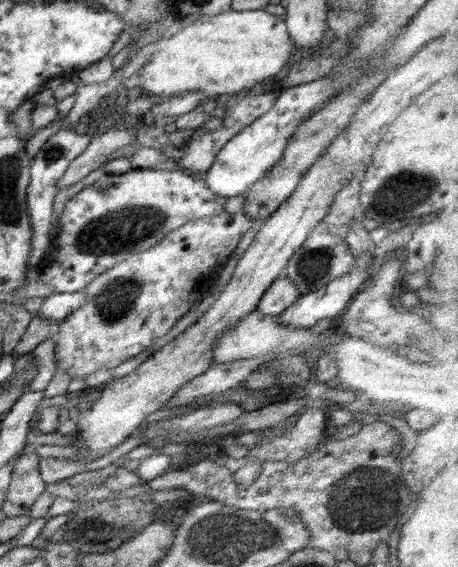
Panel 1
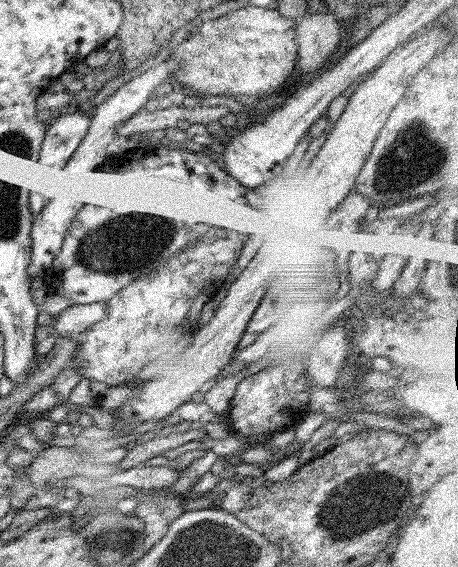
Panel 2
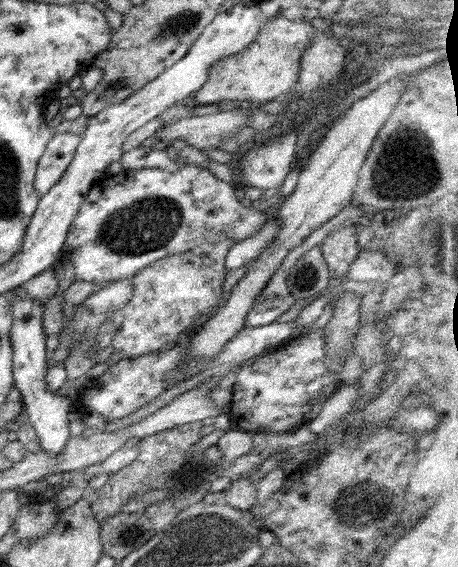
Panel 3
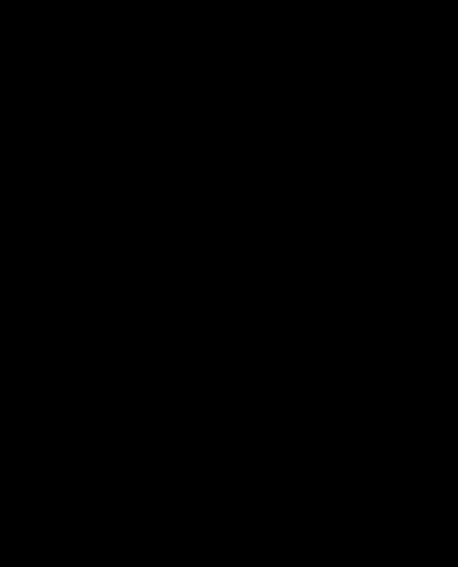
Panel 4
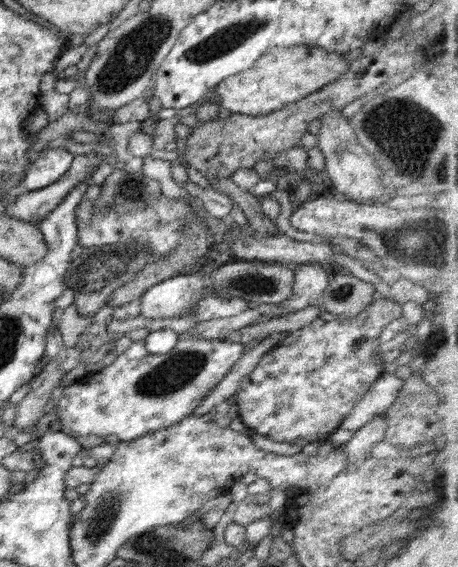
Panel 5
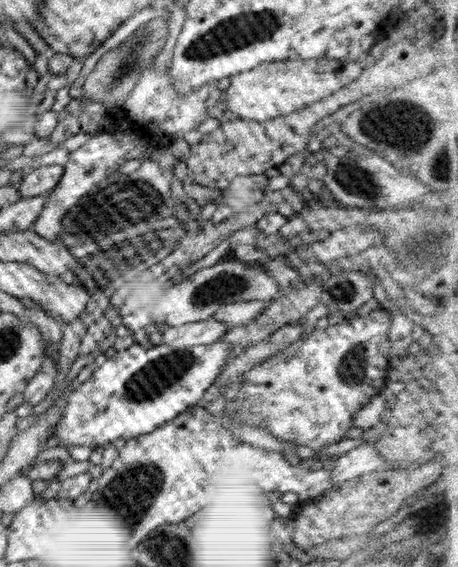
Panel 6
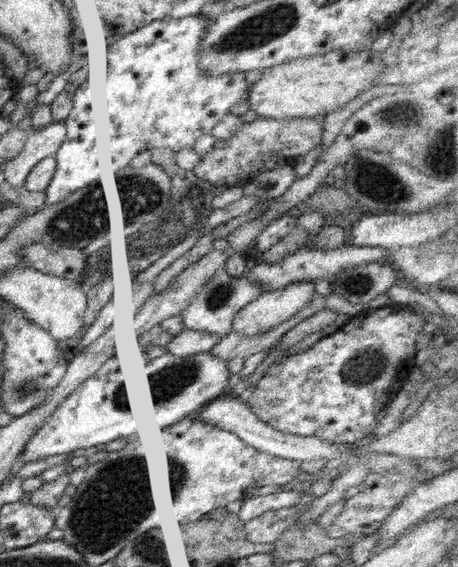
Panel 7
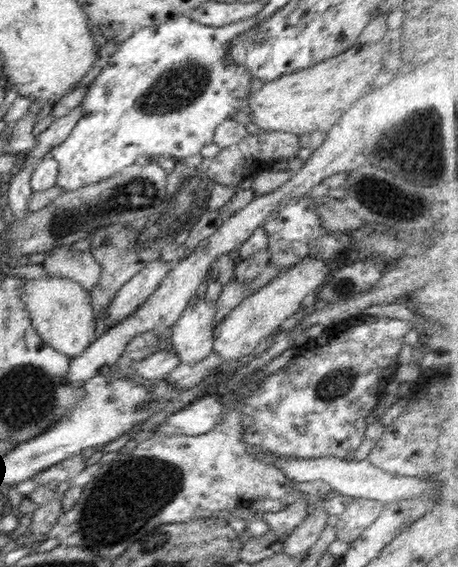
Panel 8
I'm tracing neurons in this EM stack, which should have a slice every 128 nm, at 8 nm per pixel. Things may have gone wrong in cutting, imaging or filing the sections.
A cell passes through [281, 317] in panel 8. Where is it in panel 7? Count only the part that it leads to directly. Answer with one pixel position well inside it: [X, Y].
[263, 313]

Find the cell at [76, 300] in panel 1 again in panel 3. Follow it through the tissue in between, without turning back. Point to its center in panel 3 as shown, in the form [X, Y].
[111, 298]

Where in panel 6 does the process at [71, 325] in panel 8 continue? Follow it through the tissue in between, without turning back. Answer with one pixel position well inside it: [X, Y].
[65, 302]

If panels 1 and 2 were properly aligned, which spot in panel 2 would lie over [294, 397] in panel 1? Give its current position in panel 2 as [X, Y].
[284, 410]

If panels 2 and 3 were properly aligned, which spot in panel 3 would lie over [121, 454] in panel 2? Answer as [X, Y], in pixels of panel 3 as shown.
[125, 444]

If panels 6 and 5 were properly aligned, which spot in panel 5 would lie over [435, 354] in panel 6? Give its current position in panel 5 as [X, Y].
[439, 346]

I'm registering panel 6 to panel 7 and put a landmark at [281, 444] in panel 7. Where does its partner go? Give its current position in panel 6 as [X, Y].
[269, 445]

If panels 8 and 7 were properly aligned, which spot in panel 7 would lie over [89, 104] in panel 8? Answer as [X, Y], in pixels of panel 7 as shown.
[79, 107]

